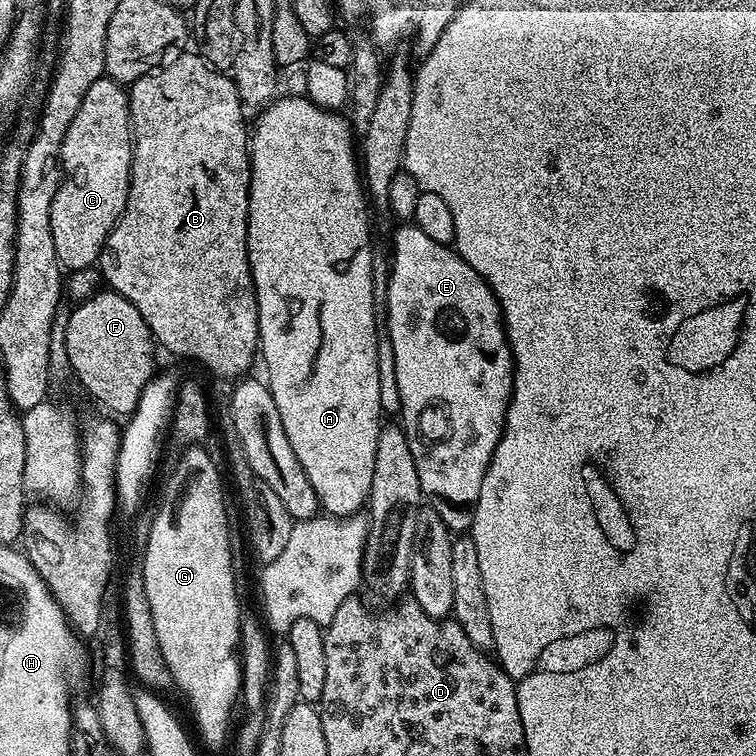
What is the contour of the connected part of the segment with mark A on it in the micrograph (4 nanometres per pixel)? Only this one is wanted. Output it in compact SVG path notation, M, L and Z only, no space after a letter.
M281 95L273 99L255 117L256 125L250 128L250 159L252 177L248 191L248 261L252 281L256 287L258 326L260 327L259 355L264 356L264 368L268 371L266 383L272 391L274 406L278 406L278 418L282 418L282 430L290 438L310 486L318 494L321 509L329 516L355 516L365 507L370 482L374 478L374 450L378 450L380 420L380 348L376 345L376 296L372 293L372 240L368 237L368 212L366 188L362 183L362 168L358 163L358 144L352 141L354 129L336 110L320 108L307 95Z

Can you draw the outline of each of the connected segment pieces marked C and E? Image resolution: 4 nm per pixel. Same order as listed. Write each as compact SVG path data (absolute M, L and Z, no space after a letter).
M102 78L94 82L90 90L86 90L86 99L82 101L74 122L70 122L66 142L62 142L62 166L64 180L58 194L54 196L54 206L50 206L54 254L58 254L61 269L91 268L99 261L108 236L124 213L128 183L132 177L132 119L128 116L128 92L125 85L111 78Z
M408 222L400 228L392 236L392 273L388 276L388 340L392 343L392 364L396 367L396 392L400 395L400 416L399 419L402 421L402 427L406 438L410 442L410 454L414 454L414 466L418 466L418 482L420 483L420 491L425 497L428 496L431 507L434 508L437 514L440 516L442 522L445 523L449 532L452 534L464 534L469 531L472 527L472 514L475 509L476 503L478 502L478 494L482 490L482 478L486 474L488 469L488 463L490 458L494 454L494 450L498 446L500 436L504 432L504 419L508 413L508 403L512 397L512 374L514 371L514 365L512 363L512 347L508 344L508 338L504 335L504 316L500 312L500 304L496 301L496 295L493 294L492 288L487 284L480 275L474 270L474 266L470 266L465 260L460 257L459 252L456 251L455 247L447 244L439 244L434 242L430 238L426 238L426 234L422 234L422 230L418 230L416 225Z

